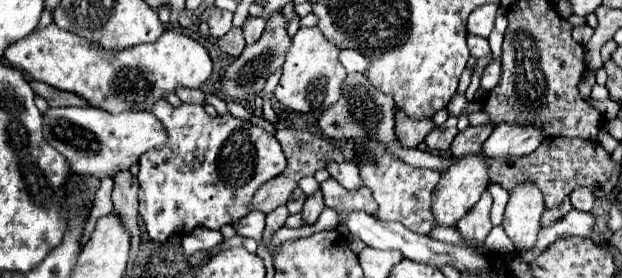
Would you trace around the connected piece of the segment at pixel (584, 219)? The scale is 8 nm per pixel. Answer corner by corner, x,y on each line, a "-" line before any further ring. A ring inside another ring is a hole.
570,210
562,220
550,224
548,228
540,228
540,236
536,240
536,248
523,252
520,258
524,262
534,262
550,244
554,244
560,238
570,238
570,236
590,236
594,226
594,218
590,212
580,212
580,210

